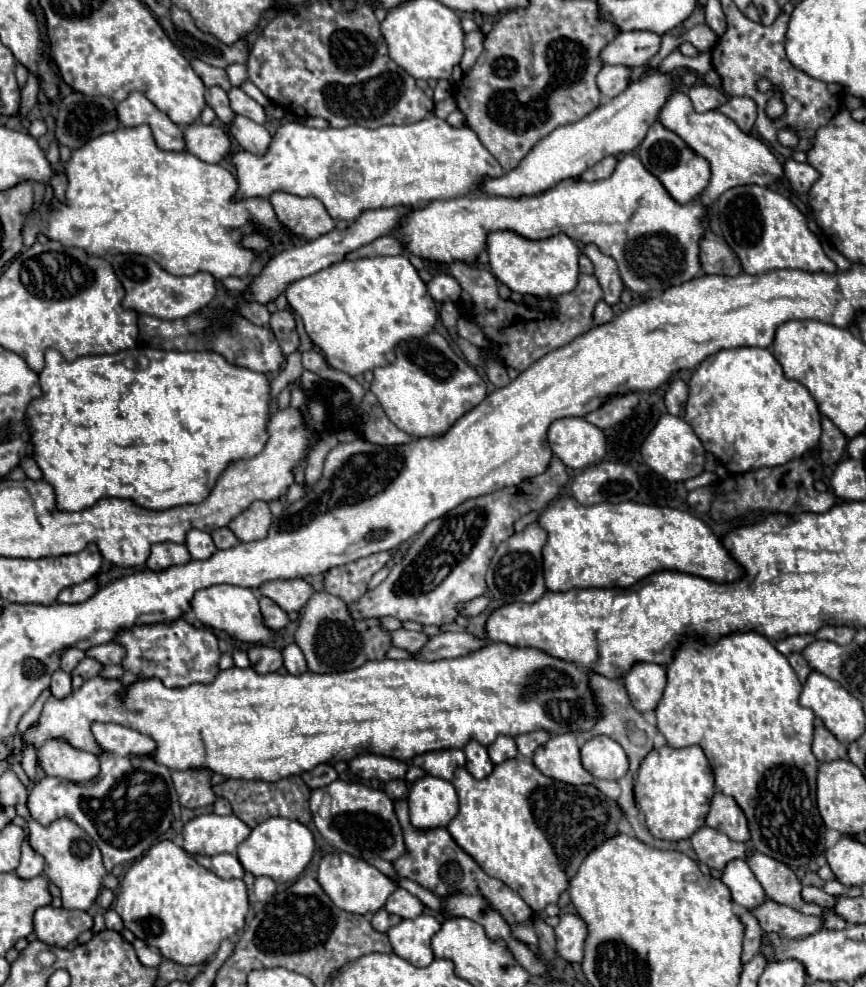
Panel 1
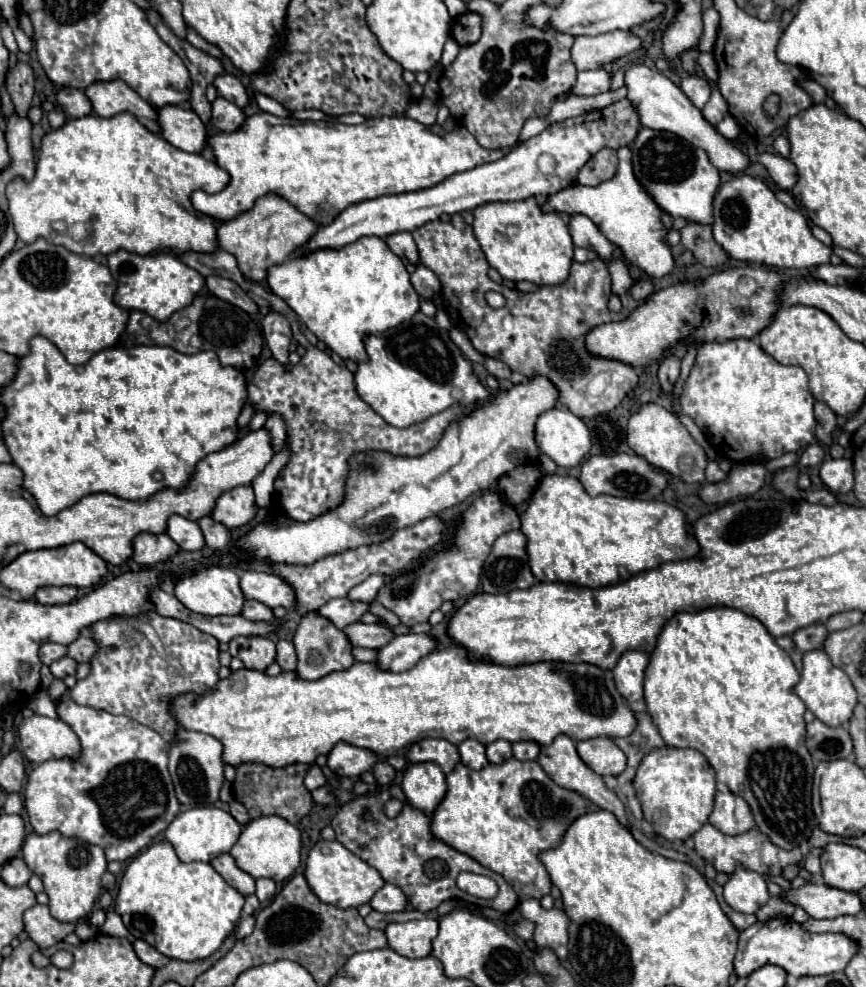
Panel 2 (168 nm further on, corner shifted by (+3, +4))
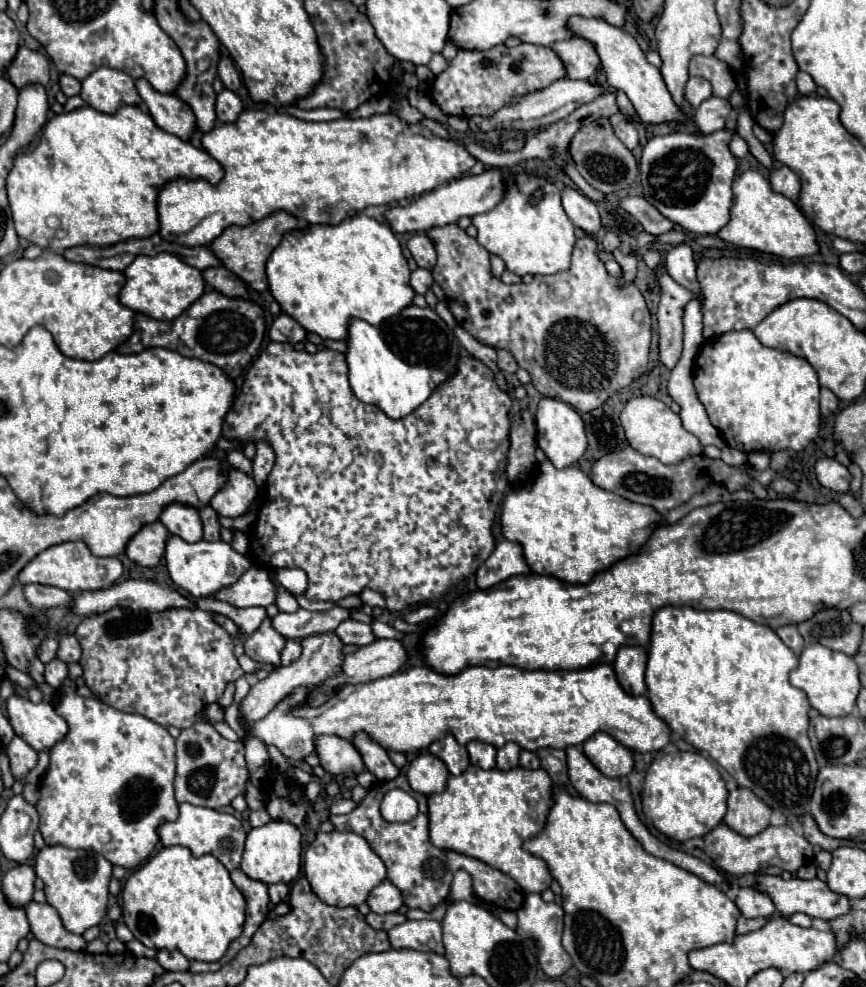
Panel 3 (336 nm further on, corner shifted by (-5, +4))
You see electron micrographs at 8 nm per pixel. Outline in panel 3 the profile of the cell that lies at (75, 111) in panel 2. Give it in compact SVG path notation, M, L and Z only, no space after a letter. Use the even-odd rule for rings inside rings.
M63 74L61 78L59 78L59 84L61 84L61 90L63 90L63 94L69 98L69 96L77 96L79 92L81 92L81 82L77 80L77 78L73 78L73 76L67 76L67 74Z

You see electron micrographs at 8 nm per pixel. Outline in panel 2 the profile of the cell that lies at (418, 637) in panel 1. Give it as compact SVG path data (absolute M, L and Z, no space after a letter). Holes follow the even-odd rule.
M355 622L355 624L347 626L345 634L349 636L353 646L363 646L363 648L381 648L395 638L395 634L391 632L389 626L363 624L363 622Z

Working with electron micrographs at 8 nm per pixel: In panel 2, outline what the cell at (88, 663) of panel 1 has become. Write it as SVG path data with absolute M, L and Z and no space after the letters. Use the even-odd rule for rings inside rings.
M65 656L65 658L61 658L61 660L57 660L57 662L53 662L51 666L51 672L53 672L53 676L55 678L65 678L65 676L75 676L75 672L77 672L77 662L73 662L73 658L69 658L69 656Z

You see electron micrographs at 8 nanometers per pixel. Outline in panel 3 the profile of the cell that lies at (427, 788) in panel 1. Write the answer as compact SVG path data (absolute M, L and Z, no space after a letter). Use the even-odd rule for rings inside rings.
M421 752L407 768L411 788L425 796L443 792L447 786L447 776L449 776L447 766L429 752Z

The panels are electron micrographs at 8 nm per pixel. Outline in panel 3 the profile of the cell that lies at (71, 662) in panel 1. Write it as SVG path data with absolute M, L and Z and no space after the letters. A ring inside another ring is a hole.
M57 638L41 640L41 644L37 646L37 658L43 664L47 664L47 662L51 662L55 658L55 654L57 654Z

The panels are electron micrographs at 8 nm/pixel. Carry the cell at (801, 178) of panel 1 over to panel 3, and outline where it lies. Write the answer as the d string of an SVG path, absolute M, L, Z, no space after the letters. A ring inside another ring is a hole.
M781 166L781 168L771 170L769 182L771 182L771 188L773 188L775 192L787 196L787 198L793 200L793 202L799 200L799 192L801 192L799 176L797 176L793 170L789 170L787 166Z

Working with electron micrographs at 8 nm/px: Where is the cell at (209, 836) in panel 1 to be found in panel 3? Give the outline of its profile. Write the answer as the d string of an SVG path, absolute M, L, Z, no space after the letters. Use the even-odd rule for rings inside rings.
M181 804L179 806L179 818L175 822L163 822L157 828L159 842L163 846L187 846L193 856L203 856L203 854L215 854L227 870L235 870L241 864L241 854L243 854L243 844L245 844L245 830L241 822L225 812L213 810L213 808L201 808L193 804Z

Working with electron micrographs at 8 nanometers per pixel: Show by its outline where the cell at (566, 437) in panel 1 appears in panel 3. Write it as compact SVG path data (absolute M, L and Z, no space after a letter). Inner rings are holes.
M541 398L539 410L535 414L535 426L537 426L537 446L545 452L545 456L553 462L555 468L565 468L577 462L585 448L587 448L587 436L581 416L567 404L557 398Z

